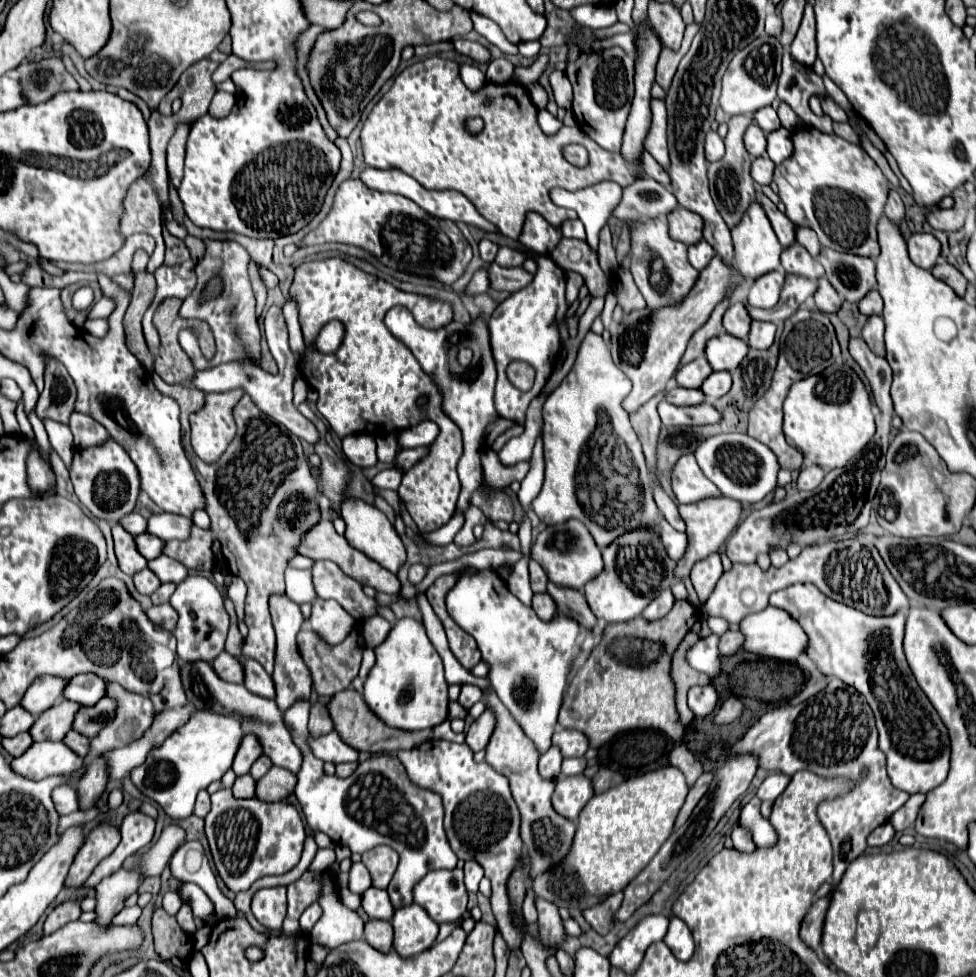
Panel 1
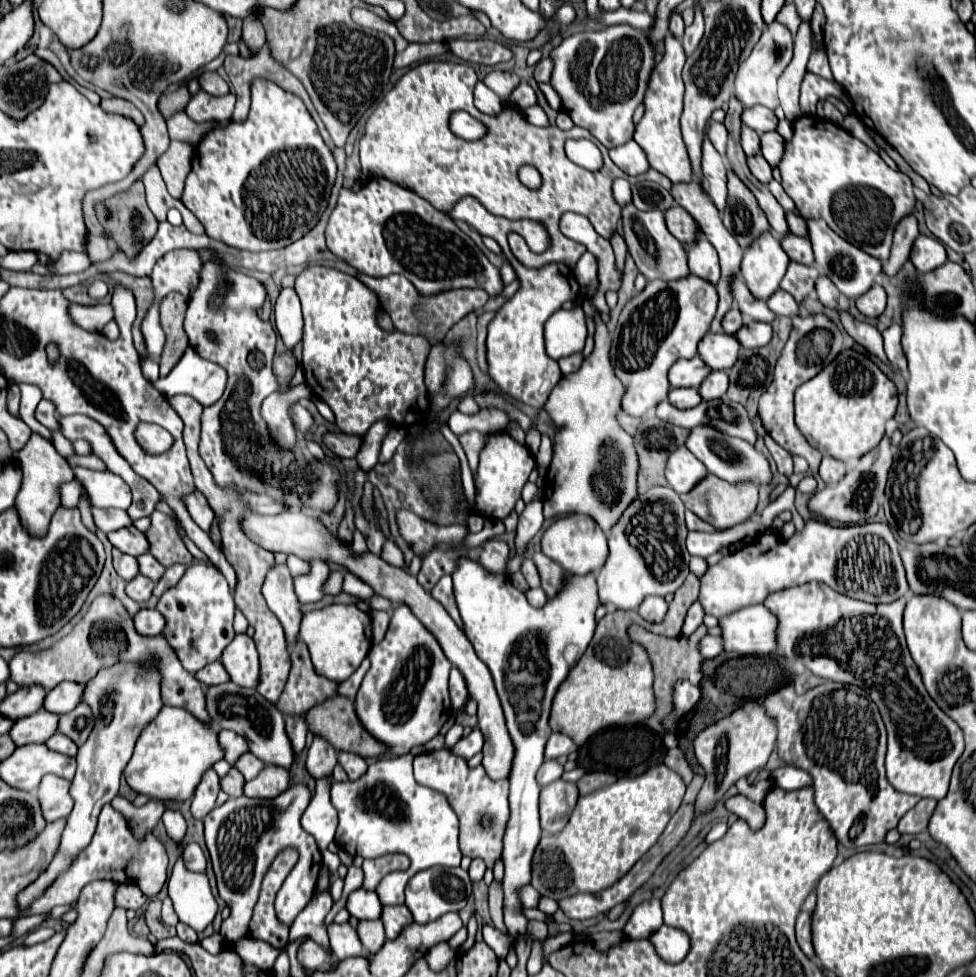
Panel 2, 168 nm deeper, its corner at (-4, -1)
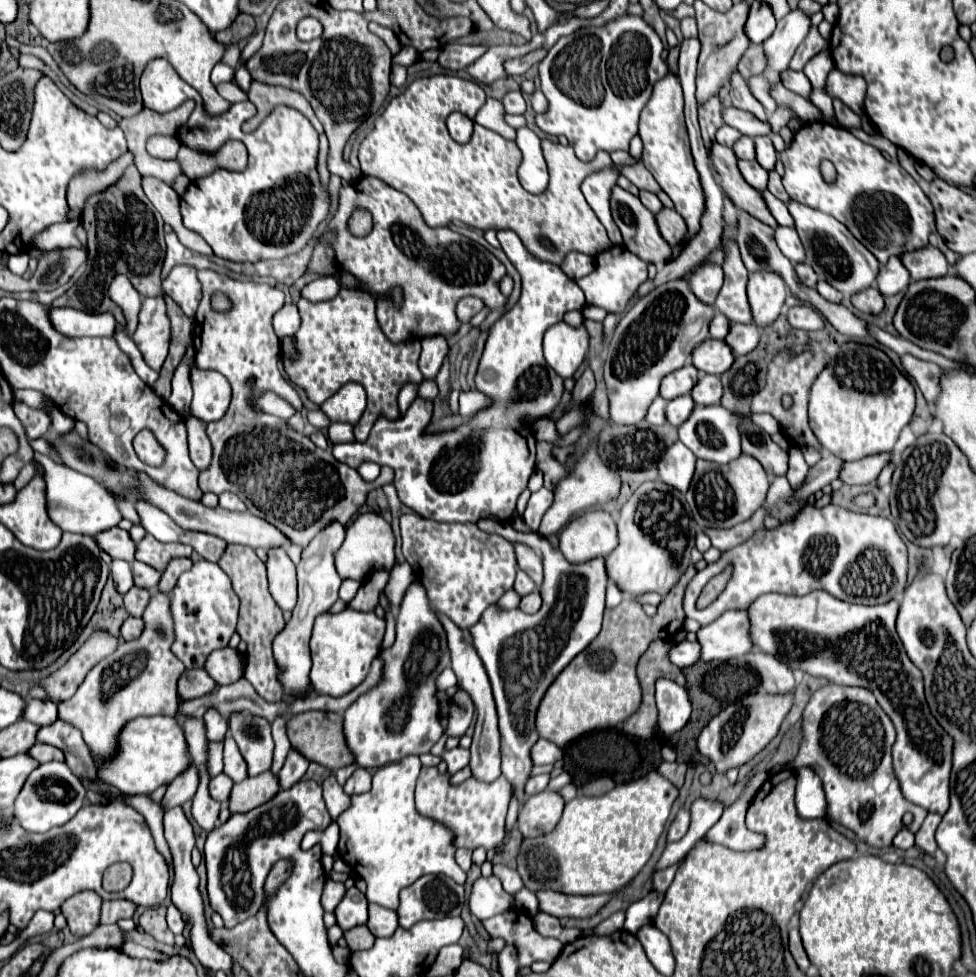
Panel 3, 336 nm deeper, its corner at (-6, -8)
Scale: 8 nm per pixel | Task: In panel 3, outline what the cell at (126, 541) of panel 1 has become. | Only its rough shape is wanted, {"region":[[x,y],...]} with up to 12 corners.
{"region":[[113,560],[111,576],[117,592],[133,586],[131,568],[123,560]]}

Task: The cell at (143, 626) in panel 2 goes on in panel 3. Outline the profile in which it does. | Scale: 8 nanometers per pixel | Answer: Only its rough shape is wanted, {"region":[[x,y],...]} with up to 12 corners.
{"region":[[127,618],[121,624],[121,638],[135,640],[143,632],[141,618]]}

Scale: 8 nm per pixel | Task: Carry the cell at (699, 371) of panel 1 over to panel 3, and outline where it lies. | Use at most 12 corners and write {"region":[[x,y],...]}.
{"region":[[687,364],[663,378],[659,396],[673,400],[689,394],[699,378]]}

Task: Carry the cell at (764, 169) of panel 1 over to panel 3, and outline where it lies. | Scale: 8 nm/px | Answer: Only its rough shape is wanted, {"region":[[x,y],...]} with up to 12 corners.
{"region":[[739,160],[739,172],[759,192],[767,188],[767,170],[757,160]]}

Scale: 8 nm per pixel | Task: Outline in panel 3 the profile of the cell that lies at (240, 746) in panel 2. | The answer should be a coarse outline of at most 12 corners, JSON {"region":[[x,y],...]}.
{"region":[[215,708],[203,716],[207,738],[223,740],[227,718]]}

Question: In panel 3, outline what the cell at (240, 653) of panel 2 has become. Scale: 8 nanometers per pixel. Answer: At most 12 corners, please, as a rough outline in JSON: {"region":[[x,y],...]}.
{"region":[[233,648],[213,650],[205,672],[225,686],[243,676]]}

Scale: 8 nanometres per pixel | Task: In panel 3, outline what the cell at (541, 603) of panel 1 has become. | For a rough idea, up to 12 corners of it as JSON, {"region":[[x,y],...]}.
{"region":[[539,592],[523,596],[519,608],[535,614],[541,608]]}

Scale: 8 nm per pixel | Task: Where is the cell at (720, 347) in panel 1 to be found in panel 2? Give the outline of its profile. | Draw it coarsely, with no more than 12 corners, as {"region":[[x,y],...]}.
{"region":[[707,333],[701,359],[725,371],[739,359],[741,343],[727,333]]}

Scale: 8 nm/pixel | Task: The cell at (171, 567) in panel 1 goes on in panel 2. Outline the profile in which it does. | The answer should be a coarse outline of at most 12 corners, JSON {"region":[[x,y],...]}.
{"region":[[151,553],[141,555],[139,573],[153,581],[165,567]]}

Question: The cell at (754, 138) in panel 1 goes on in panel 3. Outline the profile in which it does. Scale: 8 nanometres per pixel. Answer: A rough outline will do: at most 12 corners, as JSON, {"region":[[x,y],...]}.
{"region":[[741,136],[733,144],[733,152],[741,160],[755,158],[755,144]]}

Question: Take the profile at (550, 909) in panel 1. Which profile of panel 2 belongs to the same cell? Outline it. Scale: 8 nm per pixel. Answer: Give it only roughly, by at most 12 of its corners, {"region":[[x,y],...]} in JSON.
{"region":[[531,885],[521,889],[521,901],[527,909],[537,909],[541,893]]}

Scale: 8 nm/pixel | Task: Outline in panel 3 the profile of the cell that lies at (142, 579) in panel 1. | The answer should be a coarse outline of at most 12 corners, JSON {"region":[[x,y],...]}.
{"region":[[135,586],[123,596],[129,616],[141,616],[149,592]]}

